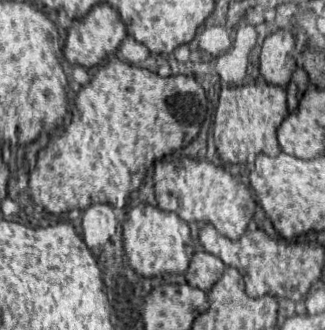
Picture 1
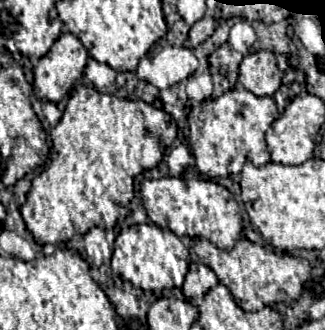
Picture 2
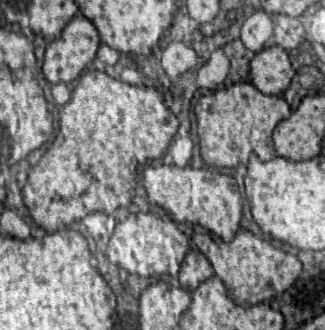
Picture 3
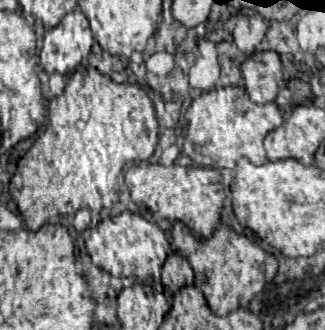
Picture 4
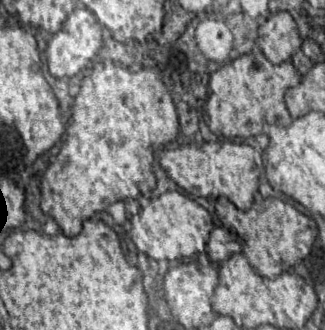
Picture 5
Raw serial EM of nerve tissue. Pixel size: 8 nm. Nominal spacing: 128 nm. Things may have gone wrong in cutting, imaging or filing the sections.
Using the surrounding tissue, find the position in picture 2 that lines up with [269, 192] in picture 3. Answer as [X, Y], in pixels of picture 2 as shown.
[266, 193]

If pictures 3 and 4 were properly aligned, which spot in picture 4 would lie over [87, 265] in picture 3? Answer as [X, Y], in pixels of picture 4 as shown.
[67, 266]

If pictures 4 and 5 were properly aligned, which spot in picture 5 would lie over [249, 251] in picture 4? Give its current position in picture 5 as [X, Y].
[292, 222]

